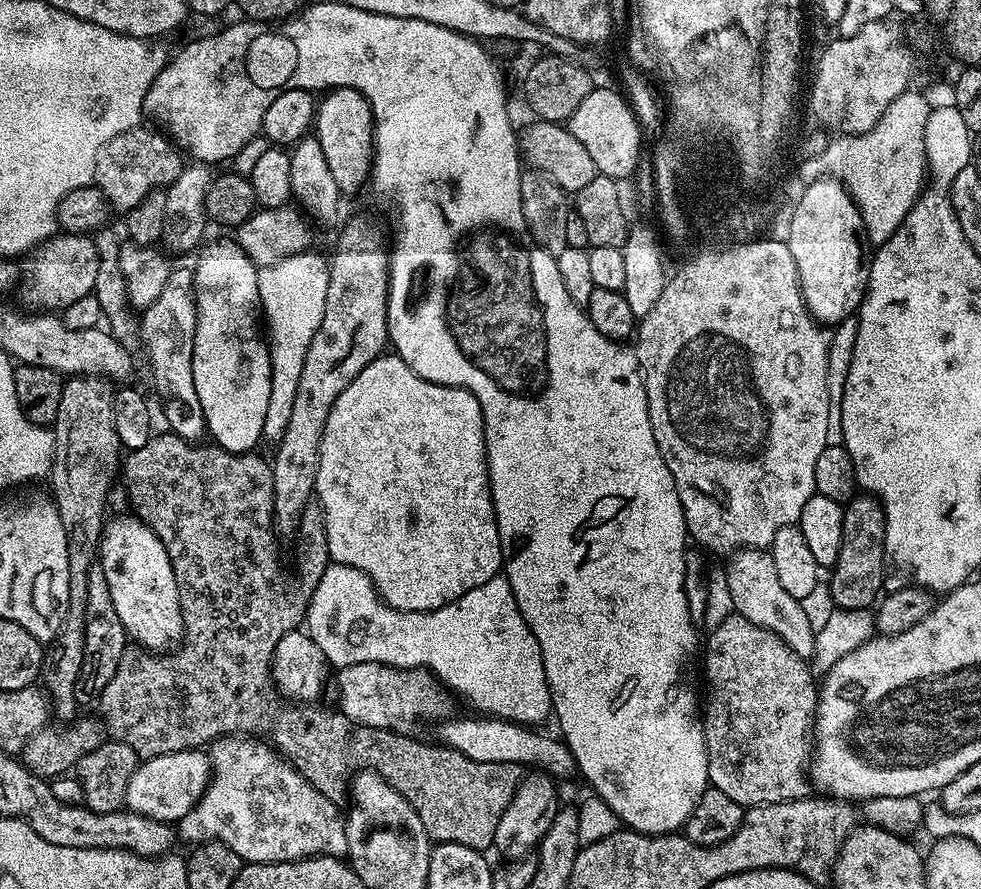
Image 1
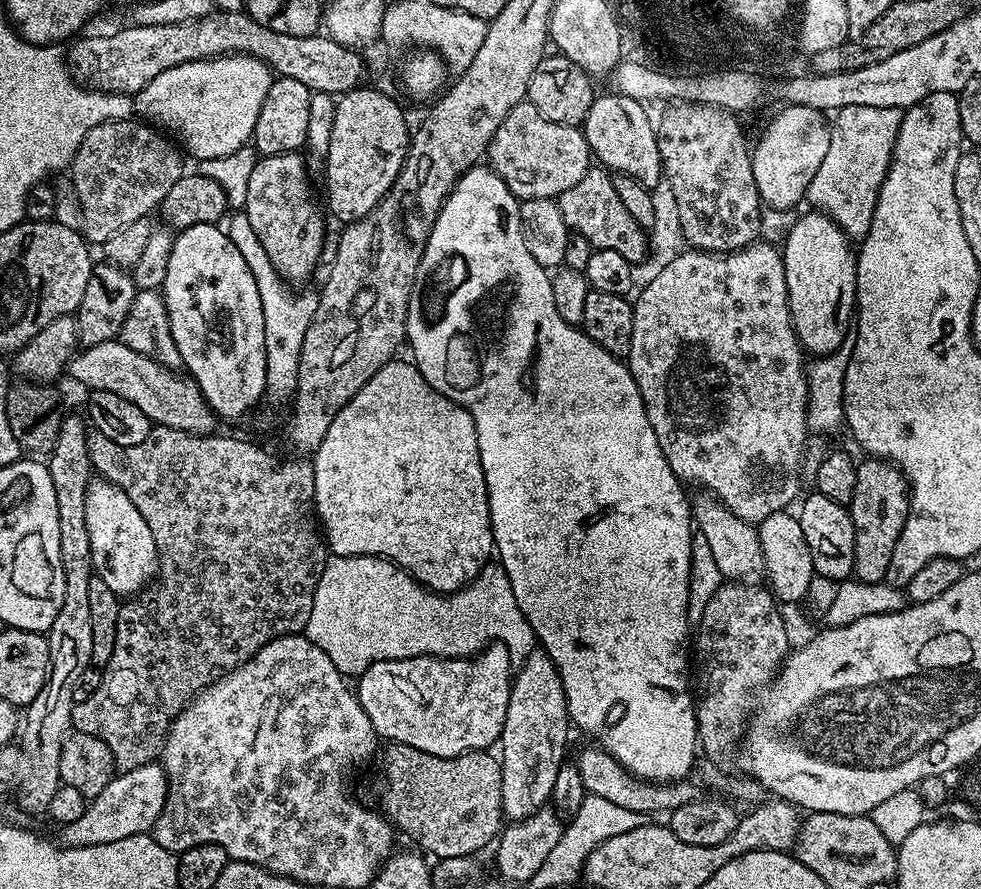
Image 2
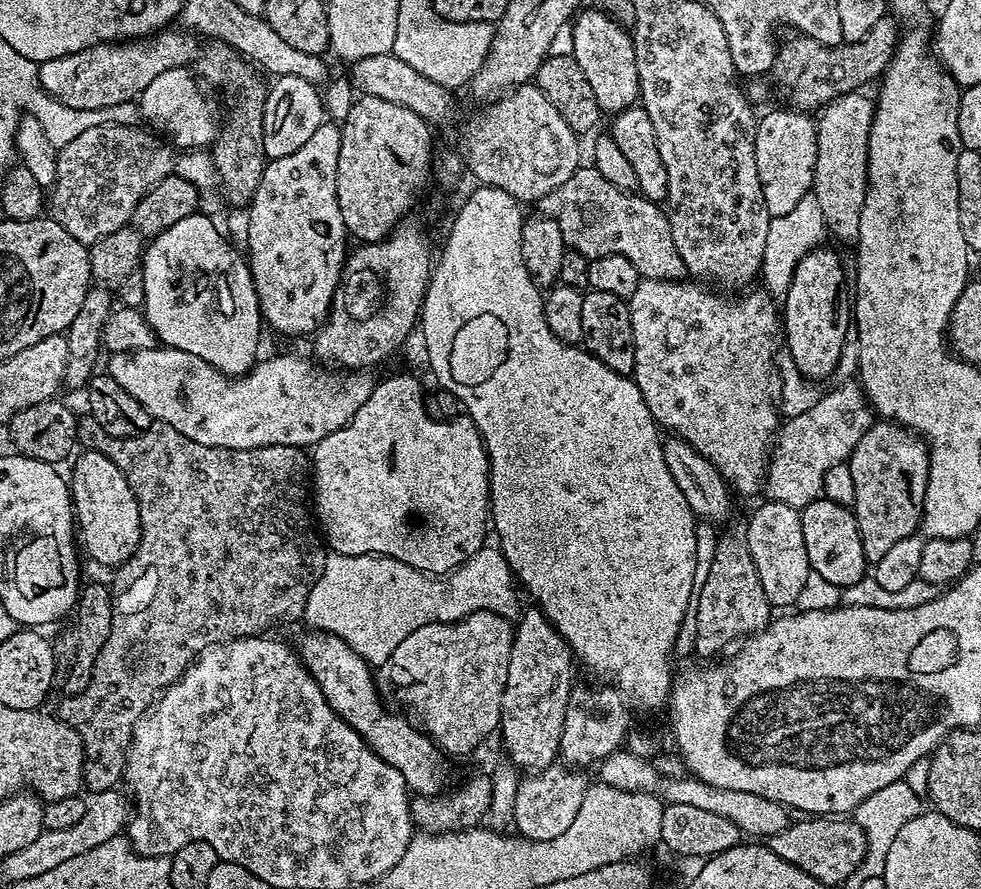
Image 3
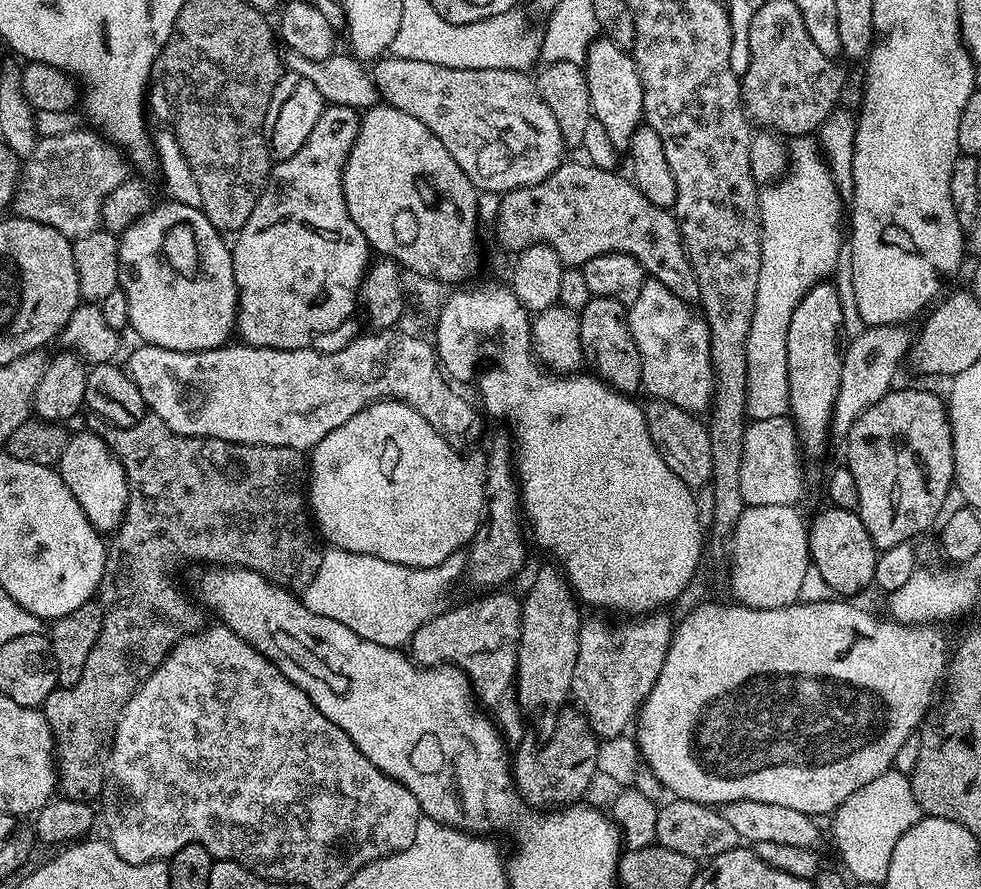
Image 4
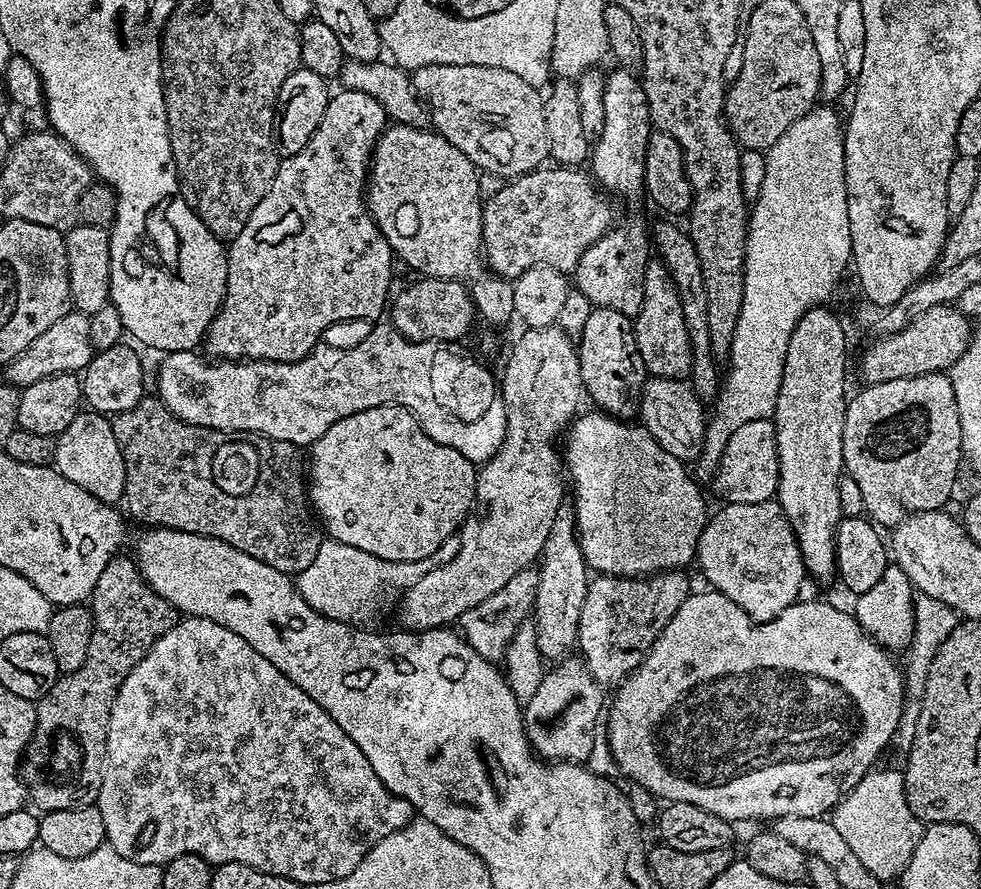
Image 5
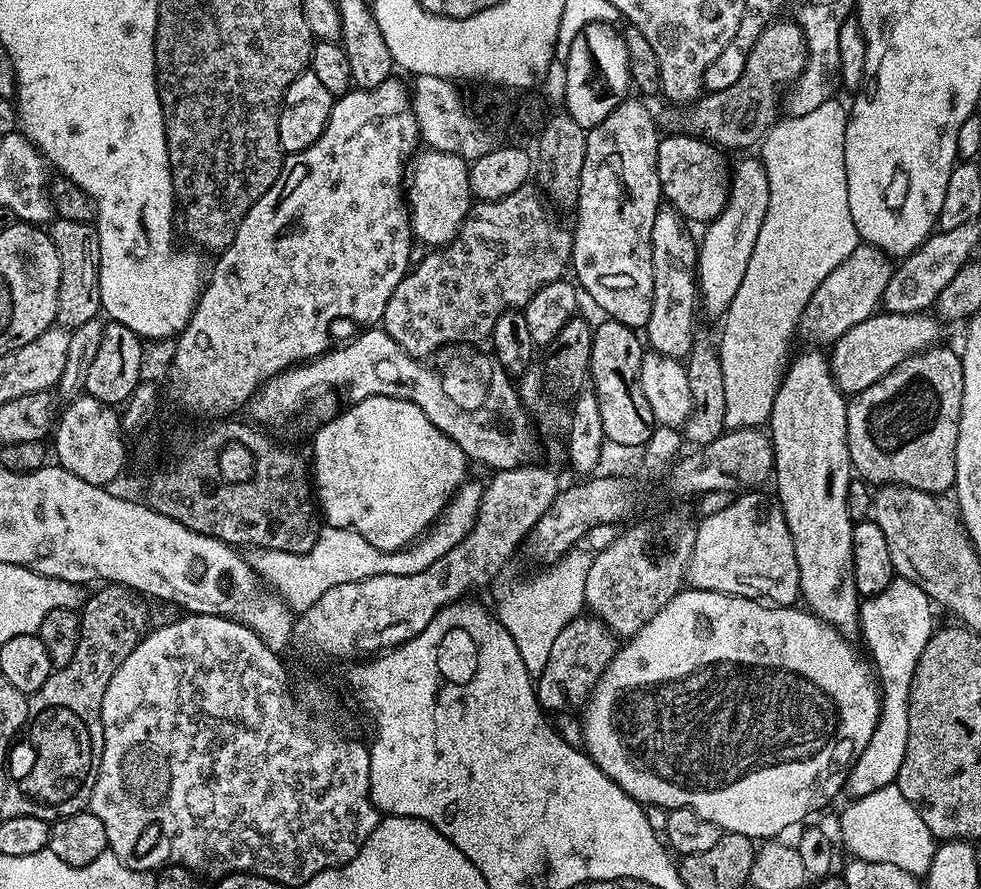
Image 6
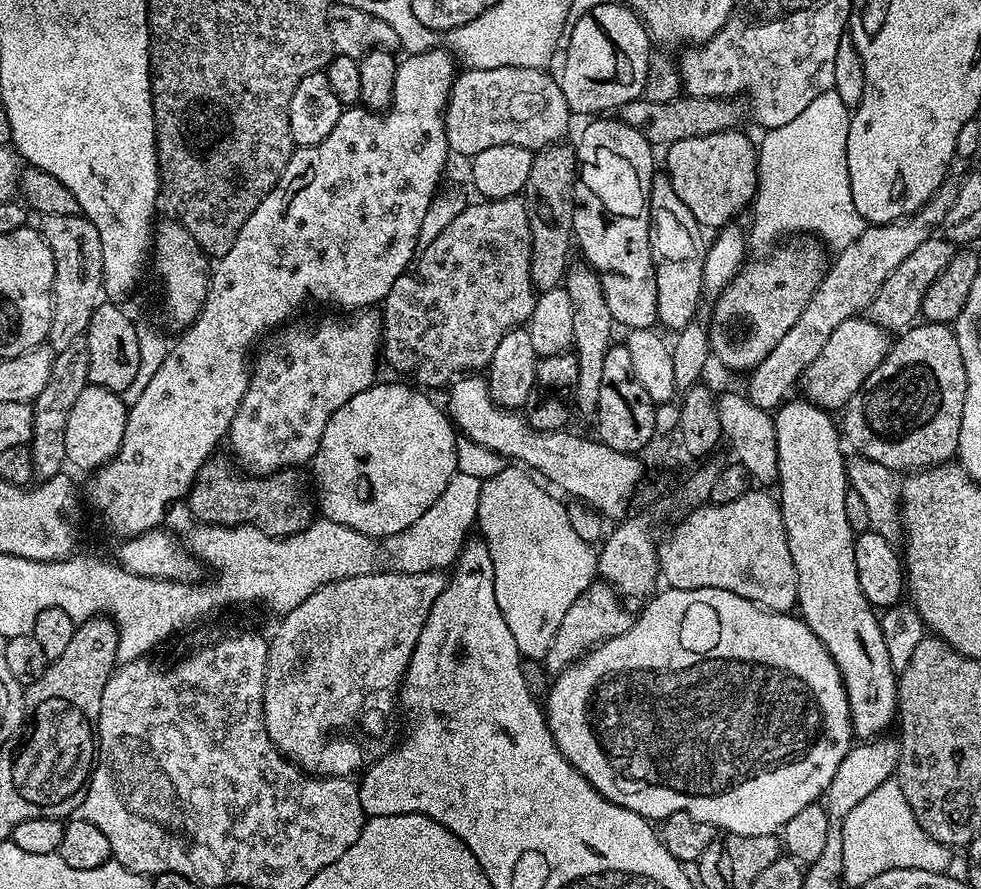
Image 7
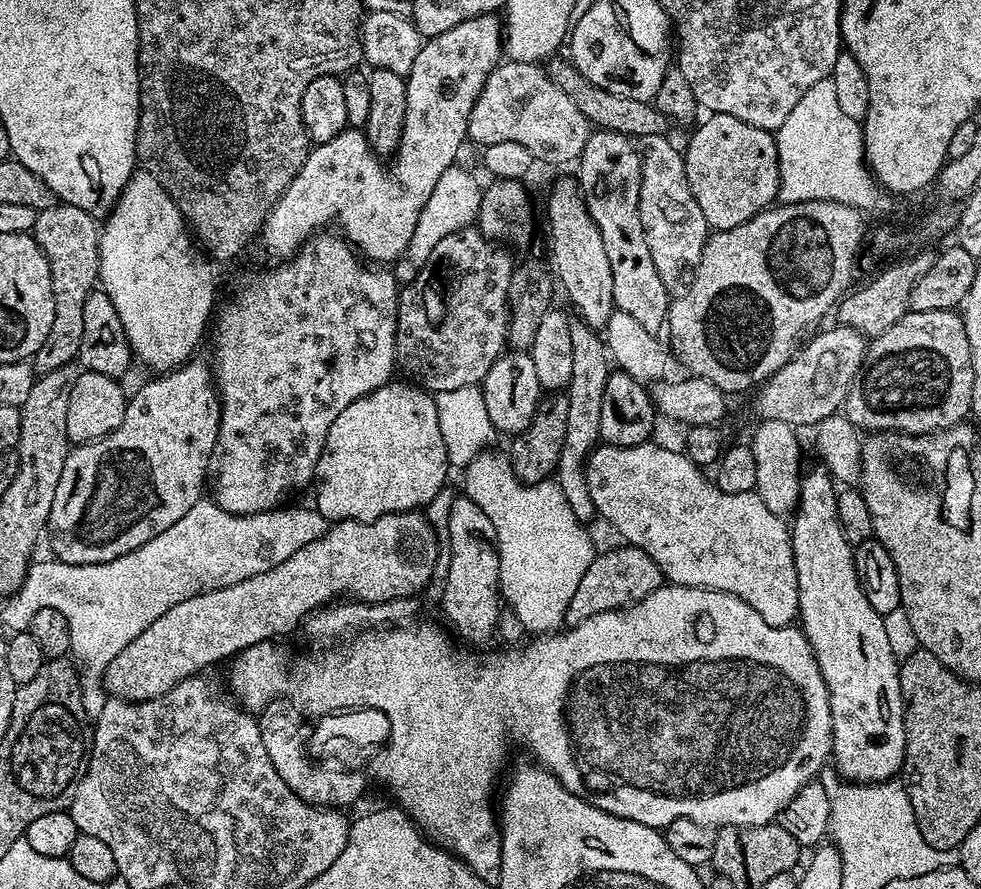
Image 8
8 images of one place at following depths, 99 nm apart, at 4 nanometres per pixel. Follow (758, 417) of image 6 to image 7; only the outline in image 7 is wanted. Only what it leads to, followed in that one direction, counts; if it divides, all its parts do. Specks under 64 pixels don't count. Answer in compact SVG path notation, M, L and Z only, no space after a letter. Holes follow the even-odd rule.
M830 91L818 94L818 98L814 98L814 102L810 102L810 106L798 114L798 118L786 122L786 126L769 128L763 133L764 141L758 144L758 187L750 208L750 212L756 215L756 221L752 224L752 233L749 231L746 236L751 247L753 244L756 248L764 248L760 250L768 250L785 234L811 234L829 249L841 250L850 246L864 232L866 221L856 209L850 190L847 166L849 119L850 109L836 92Z

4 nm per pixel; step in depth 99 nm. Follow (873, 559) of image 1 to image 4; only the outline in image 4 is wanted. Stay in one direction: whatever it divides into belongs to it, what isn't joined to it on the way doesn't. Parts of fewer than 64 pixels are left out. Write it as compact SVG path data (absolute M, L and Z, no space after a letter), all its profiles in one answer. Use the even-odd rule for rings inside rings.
M898 388L890 390L878 402L874 402L874 406L867 408L856 419L846 437L846 443L848 443L846 466L850 470L850 474L854 474L854 482L858 486L858 511L862 518L862 526L866 526L866 534L870 534L870 538L880 550L915 541L915 536L922 535L936 519L939 521L941 519L940 511L943 510L944 503L948 500L948 491L953 491L956 475L956 459L952 453L952 424L948 421L948 409L945 401L941 397L939 400L934 393L927 392L924 388Z

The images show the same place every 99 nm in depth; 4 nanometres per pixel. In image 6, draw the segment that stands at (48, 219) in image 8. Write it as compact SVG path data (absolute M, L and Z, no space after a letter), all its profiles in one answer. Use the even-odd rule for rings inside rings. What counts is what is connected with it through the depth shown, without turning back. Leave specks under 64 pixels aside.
M56 218L51 221L50 235L54 242L54 250L58 250L60 263L56 319L63 327L71 330L84 322L97 319L102 312L98 290L98 270L100 269L98 234L92 224Z

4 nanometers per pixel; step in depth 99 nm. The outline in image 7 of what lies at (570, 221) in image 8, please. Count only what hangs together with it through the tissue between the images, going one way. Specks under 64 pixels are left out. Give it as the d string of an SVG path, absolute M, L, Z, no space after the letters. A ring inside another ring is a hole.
M595 274L588 276L567 275L564 280L564 287L570 294L572 308L574 309L573 345L574 354L578 357L579 374L575 386L574 400L575 411L581 418L593 421L597 412L599 387L602 384L602 371L605 356L611 348L613 338L612 328L614 321L610 314L610 308L606 304L604 288L601 286L600 277Z

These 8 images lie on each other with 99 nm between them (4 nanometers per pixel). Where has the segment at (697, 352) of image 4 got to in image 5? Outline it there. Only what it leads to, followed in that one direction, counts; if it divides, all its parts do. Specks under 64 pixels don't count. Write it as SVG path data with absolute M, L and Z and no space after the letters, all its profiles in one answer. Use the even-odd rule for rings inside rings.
M658 258L649 259L646 266L642 306L634 323L638 350L642 354L644 370L649 377L665 376L674 380L691 373L692 347L686 330L686 318L682 314L682 302L678 302L678 290L666 266Z

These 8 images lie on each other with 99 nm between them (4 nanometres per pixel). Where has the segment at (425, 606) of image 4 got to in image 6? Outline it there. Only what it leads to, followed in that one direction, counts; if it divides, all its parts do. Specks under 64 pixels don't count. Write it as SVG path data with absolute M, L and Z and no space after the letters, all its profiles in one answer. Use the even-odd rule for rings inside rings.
M471 480L461 484L460 489L453 494L440 517L436 519L436 523L423 537L417 540L414 546L401 548L399 552L378 550L378 546L370 546L370 542L362 538L362 534L349 528L324 526L320 529L320 537L308 552L290 554L282 550L262 548L251 553L250 563L265 585L275 590L296 614L314 606L314 602L318 602L318 598L322 598L326 590L342 586L342 582L358 582L362 578L382 574L418 574L426 570L426 566L438 562L442 554L450 554L450 550L454 550L454 546L458 546L458 542L462 542L462 538L466 538L466 534L470 534L470 530L475 526L484 484Z

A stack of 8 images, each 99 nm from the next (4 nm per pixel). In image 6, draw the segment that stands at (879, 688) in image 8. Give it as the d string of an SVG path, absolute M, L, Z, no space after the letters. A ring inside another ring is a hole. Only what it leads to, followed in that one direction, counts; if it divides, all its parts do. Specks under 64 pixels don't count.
M804 352L796 361L783 369L780 389L776 391L772 416L767 427L772 428L772 463L774 465L775 499L784 511L786 526L794 542L794 558L798 558L798 578L800 579L800 596L805 600L807 611L831 624L841 634L852 638L860 631L860 606L862 597L856 588L854 578L854 546L852 545L852 526L854 521L846 510L846 490L848 483L854 479L854 469L848 435L846 418L848 417L848 400L845 393L837 388L832 377L832 365L829 357L820 352Z

